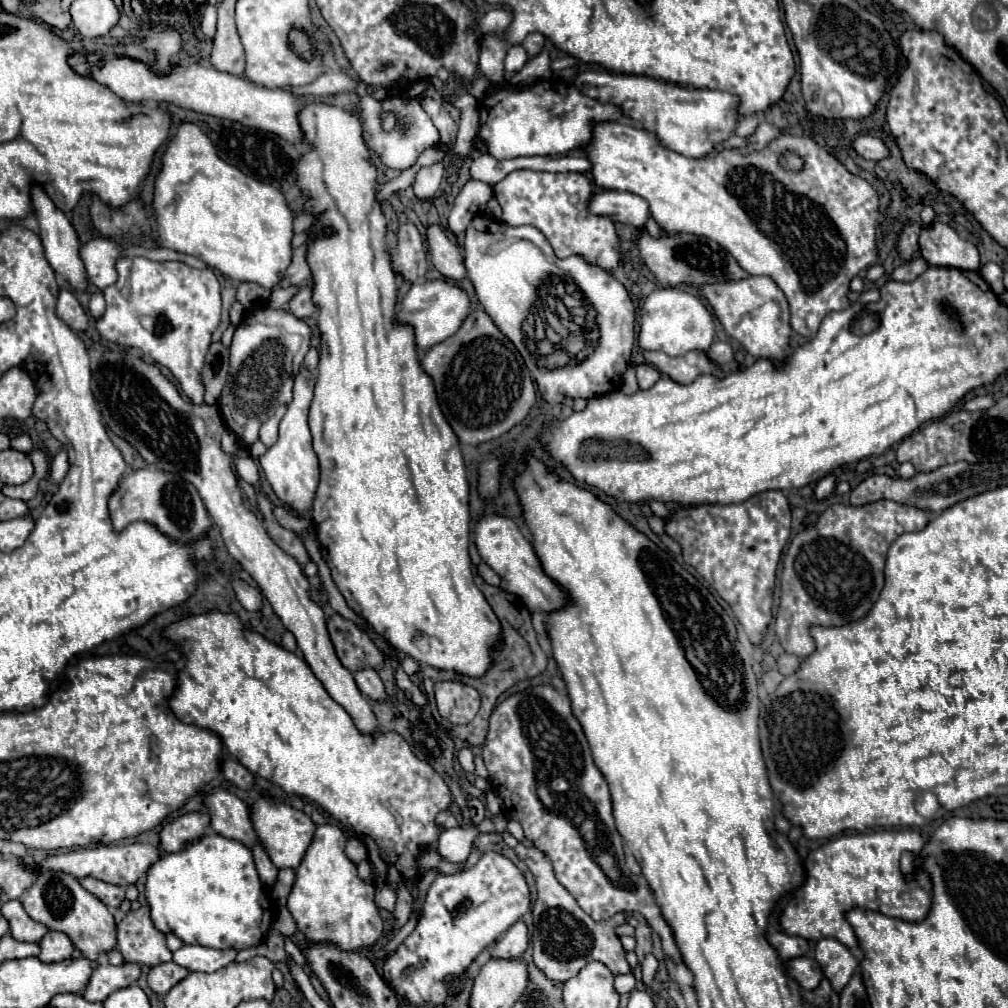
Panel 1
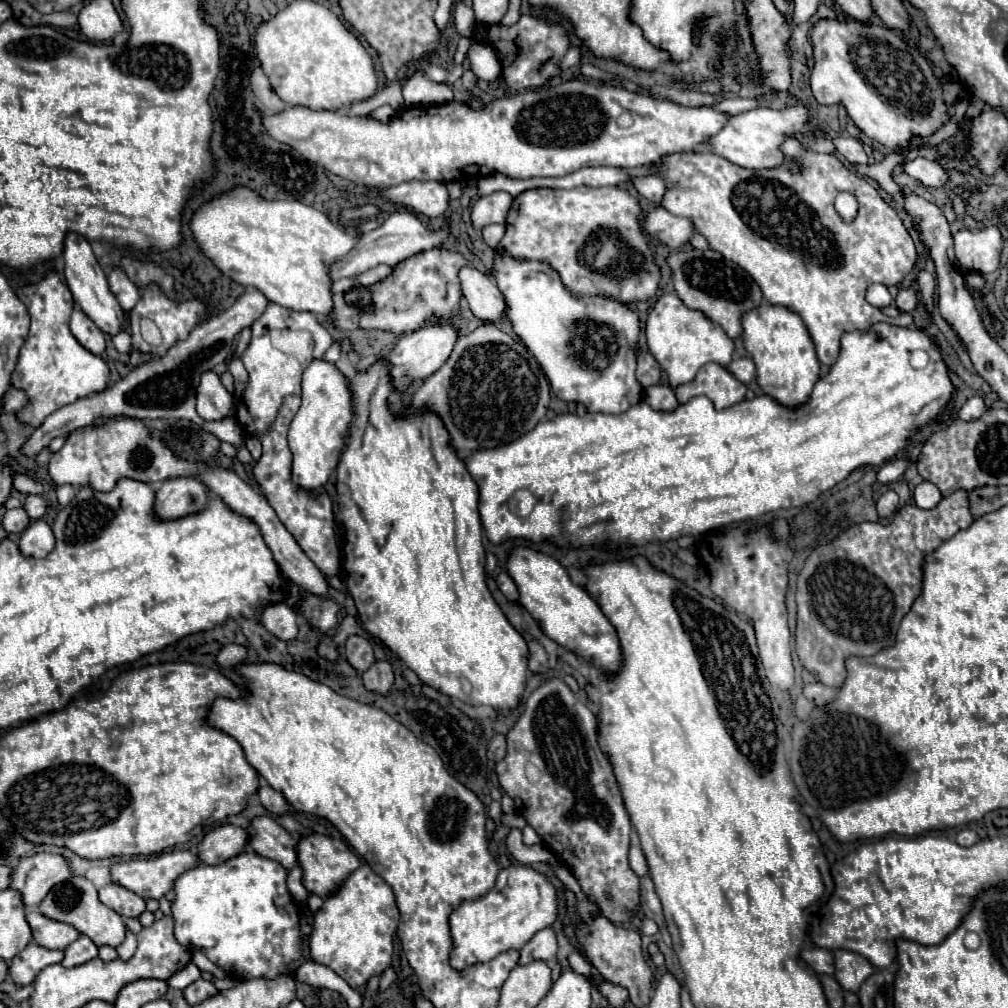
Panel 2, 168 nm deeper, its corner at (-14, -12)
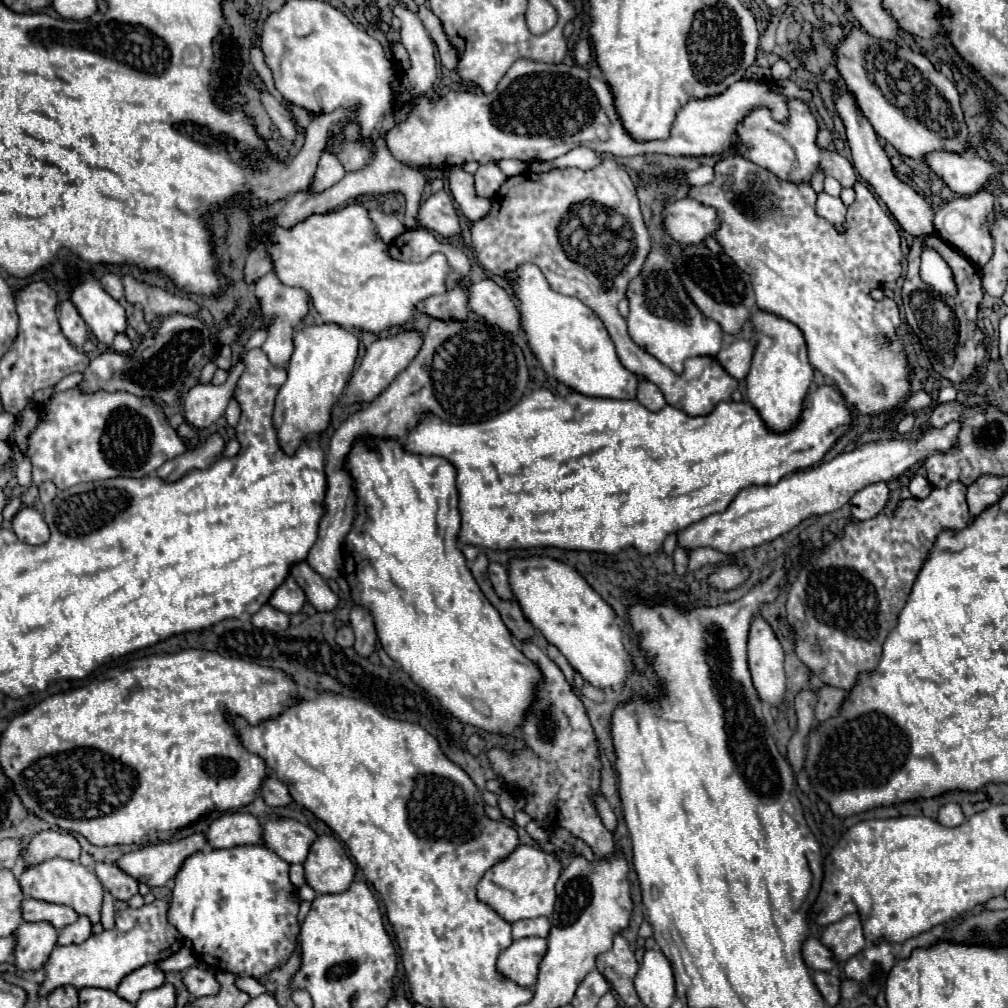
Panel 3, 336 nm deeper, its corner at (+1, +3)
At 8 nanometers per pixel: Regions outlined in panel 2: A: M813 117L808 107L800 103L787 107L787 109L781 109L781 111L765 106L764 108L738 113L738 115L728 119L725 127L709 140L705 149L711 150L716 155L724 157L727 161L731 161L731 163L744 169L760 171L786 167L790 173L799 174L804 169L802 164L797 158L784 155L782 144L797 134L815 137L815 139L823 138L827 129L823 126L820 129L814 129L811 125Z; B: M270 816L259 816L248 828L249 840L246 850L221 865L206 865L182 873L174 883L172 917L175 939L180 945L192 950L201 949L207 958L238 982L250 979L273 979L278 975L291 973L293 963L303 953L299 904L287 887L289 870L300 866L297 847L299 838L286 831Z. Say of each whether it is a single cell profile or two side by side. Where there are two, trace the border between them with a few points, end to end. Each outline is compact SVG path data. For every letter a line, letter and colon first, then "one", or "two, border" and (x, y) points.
A: one
B: two, border (248, 848), (250, 847), (263, 857), (280, 862), (288, 870)

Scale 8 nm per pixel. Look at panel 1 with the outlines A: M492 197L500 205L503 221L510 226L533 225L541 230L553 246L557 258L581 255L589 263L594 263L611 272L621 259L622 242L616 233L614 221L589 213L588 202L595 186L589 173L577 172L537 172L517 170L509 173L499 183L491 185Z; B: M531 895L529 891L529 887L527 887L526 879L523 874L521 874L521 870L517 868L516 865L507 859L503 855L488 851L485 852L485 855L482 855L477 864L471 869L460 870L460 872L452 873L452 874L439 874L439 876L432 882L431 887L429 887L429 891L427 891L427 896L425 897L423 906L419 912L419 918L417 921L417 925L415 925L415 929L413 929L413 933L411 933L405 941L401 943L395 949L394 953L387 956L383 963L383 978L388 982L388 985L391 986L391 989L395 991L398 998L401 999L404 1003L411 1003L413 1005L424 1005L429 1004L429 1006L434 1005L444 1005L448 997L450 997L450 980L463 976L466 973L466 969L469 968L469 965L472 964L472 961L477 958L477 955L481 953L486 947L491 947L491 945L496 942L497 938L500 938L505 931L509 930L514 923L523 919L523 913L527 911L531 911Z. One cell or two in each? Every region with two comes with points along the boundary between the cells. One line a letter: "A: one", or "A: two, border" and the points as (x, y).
A: one
B: one

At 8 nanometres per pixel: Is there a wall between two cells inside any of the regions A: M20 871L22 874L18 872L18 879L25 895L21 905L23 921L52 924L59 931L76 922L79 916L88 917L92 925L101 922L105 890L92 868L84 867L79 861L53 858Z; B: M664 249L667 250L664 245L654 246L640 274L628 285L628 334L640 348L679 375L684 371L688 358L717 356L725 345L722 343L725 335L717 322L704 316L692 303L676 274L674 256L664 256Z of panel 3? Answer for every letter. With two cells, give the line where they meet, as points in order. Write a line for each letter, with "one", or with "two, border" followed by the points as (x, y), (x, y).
A: two, border (25, 897), (34, 897), (44, 901), (69, 905), (79, 915)
B: one

